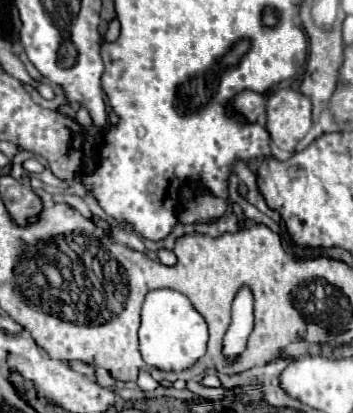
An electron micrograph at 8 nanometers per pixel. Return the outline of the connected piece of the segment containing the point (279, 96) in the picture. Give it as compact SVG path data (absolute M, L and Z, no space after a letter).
M277 89L267 99L267 133L279 149L293 151L311 129L311 99L293 89Z

